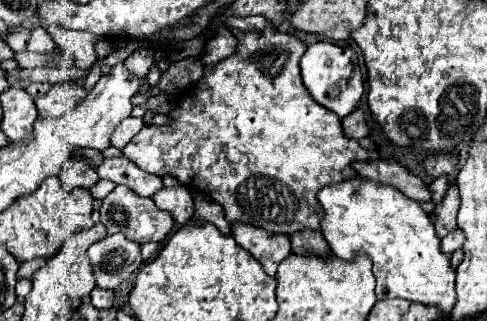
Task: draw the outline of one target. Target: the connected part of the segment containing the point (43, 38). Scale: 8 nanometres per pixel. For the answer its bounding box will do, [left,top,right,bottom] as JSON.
[28,27,58,53]

